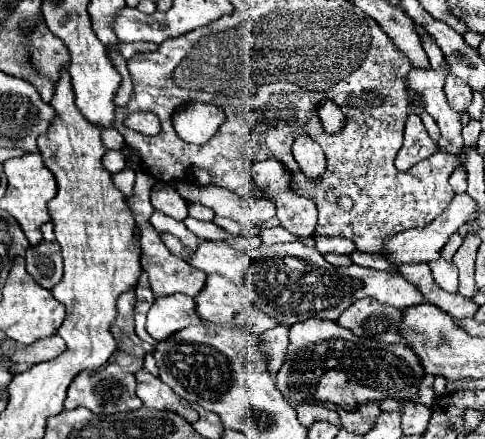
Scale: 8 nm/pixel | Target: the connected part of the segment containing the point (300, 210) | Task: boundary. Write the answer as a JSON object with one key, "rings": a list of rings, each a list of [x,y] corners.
{"rings":[[[266,159],[254,163],[254,179],[276,205],[280,225],[298,239],[312,237],[318,213],[316,205],[292,193],[290,173],[276,159]]]}

